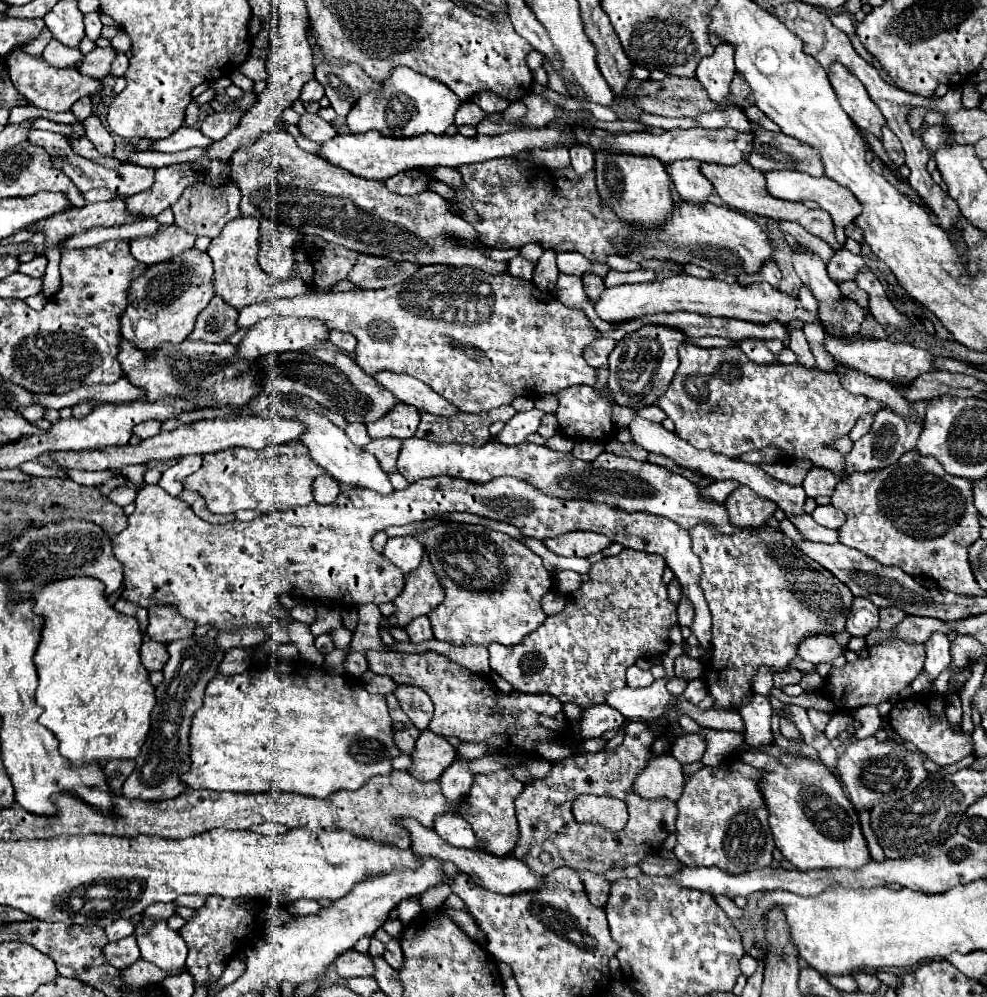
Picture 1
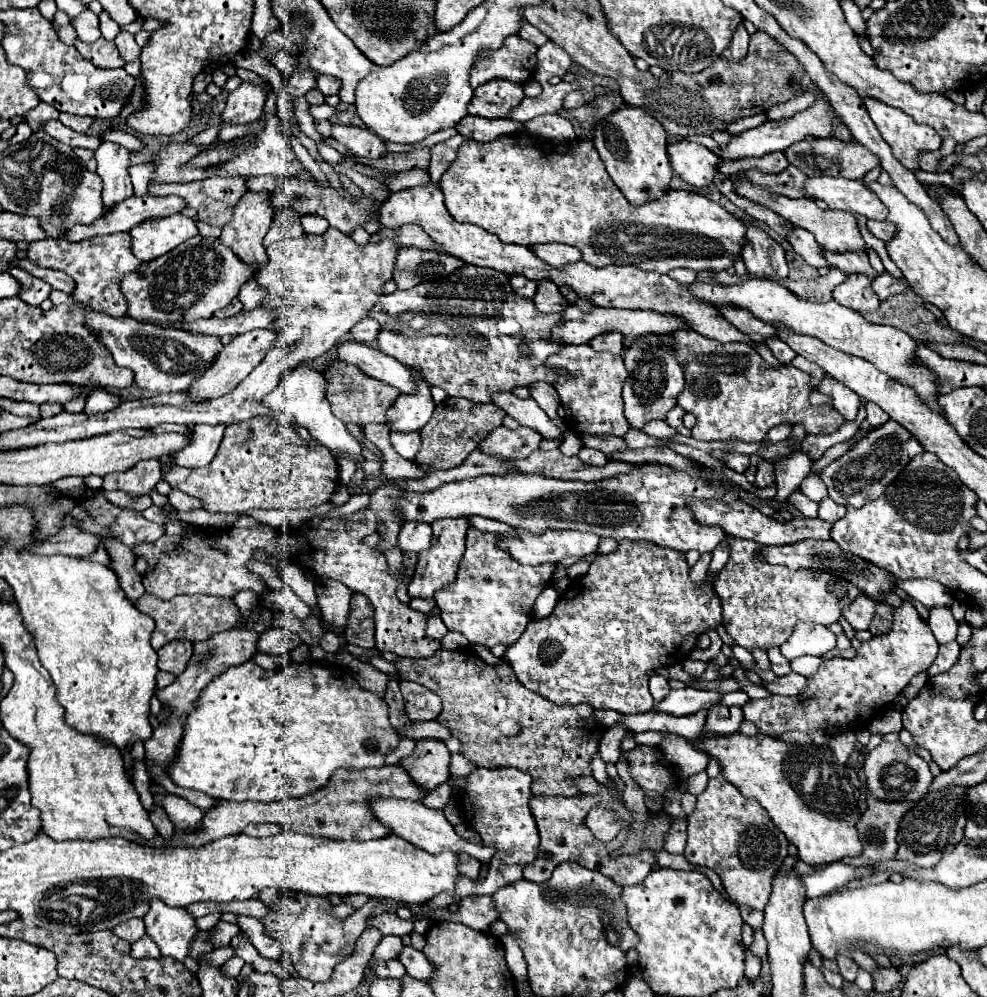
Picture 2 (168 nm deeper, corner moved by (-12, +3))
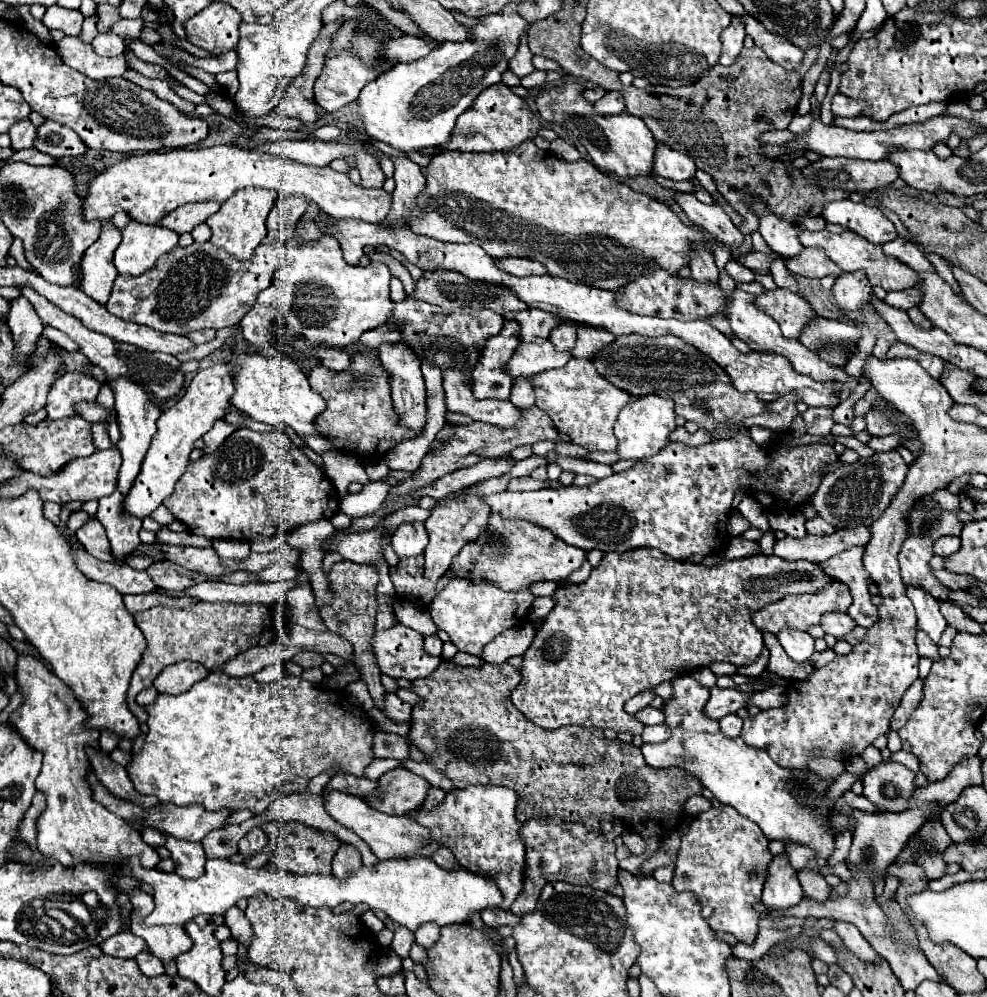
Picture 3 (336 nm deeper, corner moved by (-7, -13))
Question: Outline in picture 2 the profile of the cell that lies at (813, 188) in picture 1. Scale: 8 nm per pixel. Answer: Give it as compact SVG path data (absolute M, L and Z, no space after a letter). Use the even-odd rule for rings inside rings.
M833 176L811 178L805 184L805 192L809 198L819 198L827 202L829 208L861 214L869 220L887 218L887 206L879 202L875 192L869 190L869 186L865 186L861 180L847 180Z

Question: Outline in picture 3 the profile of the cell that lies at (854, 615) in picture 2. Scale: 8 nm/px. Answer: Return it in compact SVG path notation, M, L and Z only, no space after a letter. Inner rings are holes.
M828 612L826 616L822 616L822 624L820 624L820 626L824 628L826 634L832 634L832 636L836 636L836 638L840 640L840 638L846 636L850 630L854 630L856 622L854 622L848 614Z

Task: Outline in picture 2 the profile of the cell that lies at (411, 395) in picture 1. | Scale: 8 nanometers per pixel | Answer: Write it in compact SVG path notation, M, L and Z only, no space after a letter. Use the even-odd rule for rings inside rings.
M347 340L337 346L337 354L343 362L361 368L367 376L373 376L385 384L391 384L401 392L415 390L415 382L411 380L409 368L399 364L399 360L395 360L393 356L379 352L377 348Z

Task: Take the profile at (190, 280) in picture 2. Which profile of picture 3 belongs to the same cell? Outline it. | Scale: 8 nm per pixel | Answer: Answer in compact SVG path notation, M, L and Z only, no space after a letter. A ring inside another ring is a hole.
M212 242L192 244L188 248L178 246L142 276L132 278L118 274L106 308L122 320L168 334L192 334L202 328L220 330L238 324L254 306L256 296L268 288L270 276L274 274L274 268L278 268L278 260L282 260L282 252L284 248L280 244L260 244L250 260L240 262L226 252L220 252Z

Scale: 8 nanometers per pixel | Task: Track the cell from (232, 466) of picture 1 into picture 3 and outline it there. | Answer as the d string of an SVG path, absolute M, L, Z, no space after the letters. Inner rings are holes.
M238 428L226 438L218 452L190 462L184 476L176 482L174 492L162 504L194 534L210 540L252 540L256 534L286 534L320 518L332 518L340 510L340 496L332 480L292 444L286 432L260 434L250 428Z

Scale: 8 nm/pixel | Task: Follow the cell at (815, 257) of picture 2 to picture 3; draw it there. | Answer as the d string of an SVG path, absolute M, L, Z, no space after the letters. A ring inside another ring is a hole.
M752 200L750 204L754 206L754 212L760 214L760 228L758 228L758 232L762 234L766 244L776 254L780 254L784 260L796 258L802 252L802 244L798 242L798 226L776 218L774 214L770 214L764 208L762 202Z

